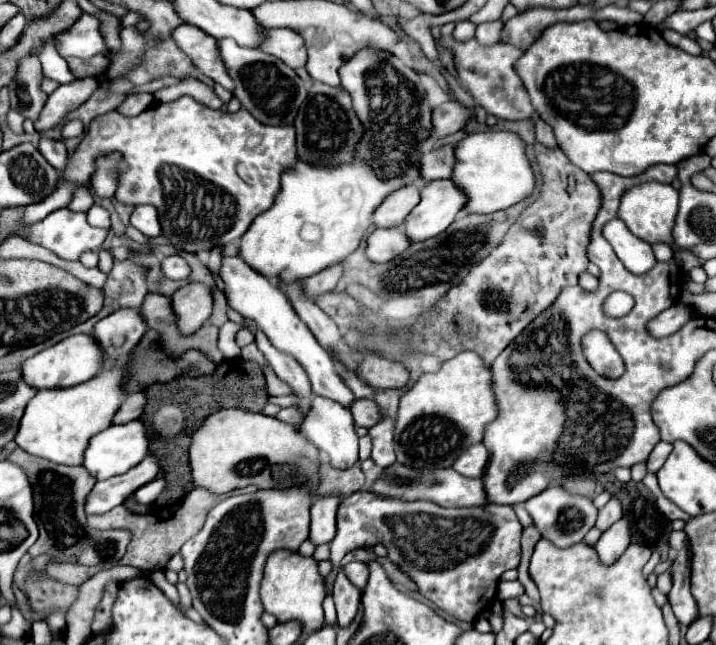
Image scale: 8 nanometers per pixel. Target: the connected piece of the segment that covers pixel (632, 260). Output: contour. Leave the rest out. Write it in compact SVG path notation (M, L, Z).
M612 219L602 229L604 239L612 245L618 259L624 263L624 267L632 273L646 273L654 263L652 247L638 239L620 219Z

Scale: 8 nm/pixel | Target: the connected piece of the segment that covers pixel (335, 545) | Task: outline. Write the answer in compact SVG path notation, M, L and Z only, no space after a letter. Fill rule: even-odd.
M356 491L340 501L338 531L330 543L332 571L324 585L328 595L332 595L332 583L340 571L340 561L348 551L386 543L388 559L416 583L426 599L458 621L474 623L478 615L488 611L496 601L500 575L518 567L520 535L522 525L510 505L486 503L480 507L444 509L428 501L402 503L368 491ZM398 521L404 529L400 527L400 531L394 533L394 523Z

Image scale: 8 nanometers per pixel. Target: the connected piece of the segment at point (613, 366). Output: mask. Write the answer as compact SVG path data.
M590 331L590 335L582 339L582 347L584 347L584 355L588 363L594 367L596 373L604 377L612 377L612 379L624 373L622 357L618 355L618 351L614 349L614 345L610 343L610 339L604 333Z

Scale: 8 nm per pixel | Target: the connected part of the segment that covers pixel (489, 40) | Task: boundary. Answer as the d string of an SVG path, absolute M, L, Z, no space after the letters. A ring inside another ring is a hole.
M490 21L490 23L480 23L476 27L476 41L480 45L494 45L500 41L500 31L502 31L502 21Z

